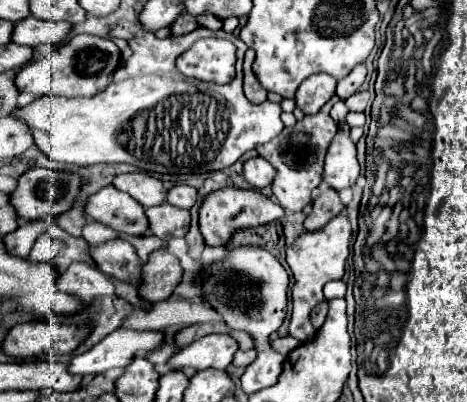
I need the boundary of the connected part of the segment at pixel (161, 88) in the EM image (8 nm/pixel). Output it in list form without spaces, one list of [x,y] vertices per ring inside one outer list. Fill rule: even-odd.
[[[140,28],[134,34],[134,40],[130,40],[134,54],[114,72],[114,80],[104,92],[92,98],[74,100],[42,96],[24,108],[18,108],[16,116],[30,128],[38,148],[42,148],[56,162],[76,166],[126,162],[138,166],[140,170],[156,174],[204,174],[224,170],[232,166],[244,152],[270,142],[282,132],[282,108],[276,102],[248,102],[242,92],[242,70],[238,70],[236,78],[224,86],[186,84],[186,78],[176,70],[176,58],[184,54],[196,40],[206,36],[212,36],[212,30],[198,28],[186,36],[168,36],[160,40],[154,36],[154,32]]]

